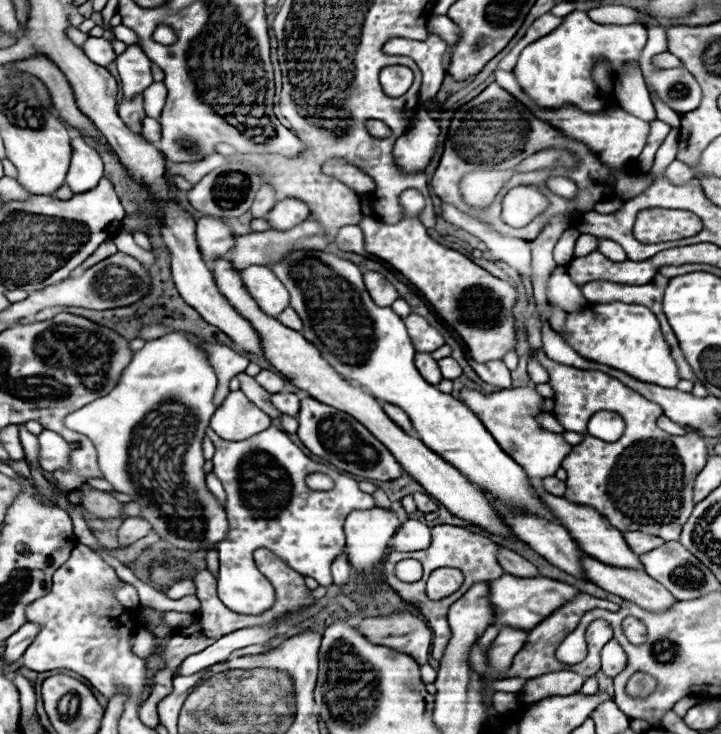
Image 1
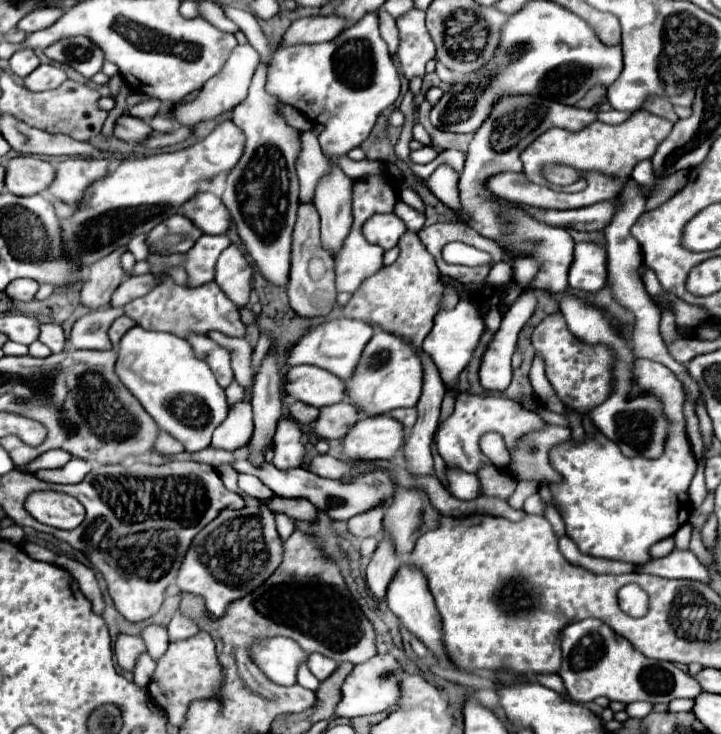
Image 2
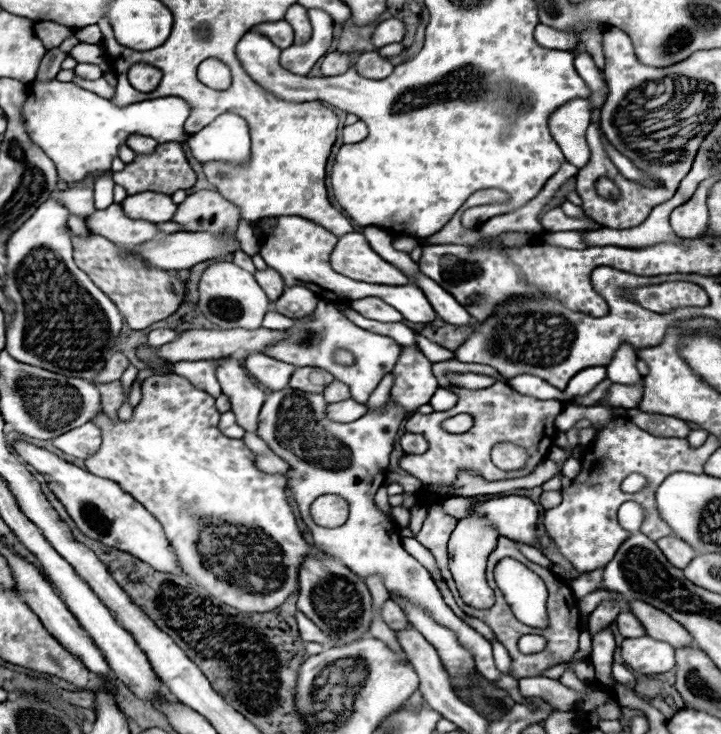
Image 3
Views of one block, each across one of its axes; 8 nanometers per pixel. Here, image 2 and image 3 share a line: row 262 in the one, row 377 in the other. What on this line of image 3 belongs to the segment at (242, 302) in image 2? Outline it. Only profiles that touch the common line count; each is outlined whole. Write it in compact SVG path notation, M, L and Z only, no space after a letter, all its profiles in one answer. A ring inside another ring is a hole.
M226 356L218 362L216 378L222 386L222 392L232 402L232 412L236 414L238 424L246 432L256 432L258 414L262 408L262 402L266 400L266 394L252 382L248 372L242 368L240 360Z

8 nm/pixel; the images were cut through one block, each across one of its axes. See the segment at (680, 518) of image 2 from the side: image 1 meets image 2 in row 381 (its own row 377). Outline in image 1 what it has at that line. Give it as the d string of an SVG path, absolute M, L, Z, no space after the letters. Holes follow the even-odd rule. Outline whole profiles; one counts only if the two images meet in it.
M588 304L586 310L570 312L566 318L566 342L584 358L594 358L606 366L614 366L642 382L658 382L658 386L676 388L680 382L670 348L660 332L660 324L648 308L638 304Z

